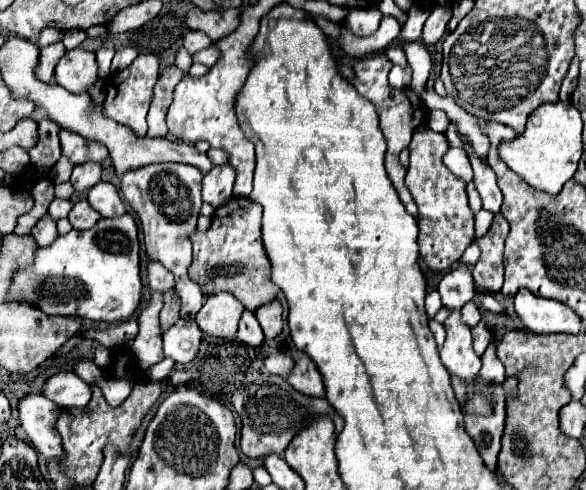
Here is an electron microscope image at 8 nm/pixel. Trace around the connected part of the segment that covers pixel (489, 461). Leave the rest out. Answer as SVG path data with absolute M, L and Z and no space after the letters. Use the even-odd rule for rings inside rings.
M498 385L492 389L492 397L496 397L496 405L492 407L492 417L476 417L474 413L464 413L464 425L474 439L476 449L480 451L484 465L488 469L496 467L496 455L500 451L500 439L504 431L504 387Z

